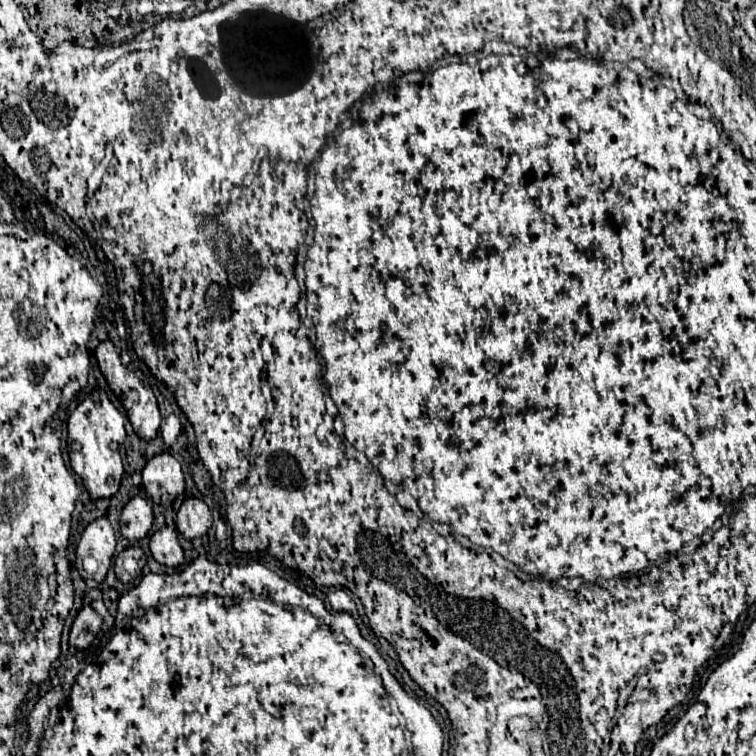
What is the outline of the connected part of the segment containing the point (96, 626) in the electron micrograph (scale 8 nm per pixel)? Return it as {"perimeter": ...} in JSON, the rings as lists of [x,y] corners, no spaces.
{"perimeter":[[[84,606],[78,616],[74,618],[72,630],[70,630],[70,644],[78,650],[84,650],[92,644],[96,634],[102,628],[102,618],[98,612],[94,612],[90,606]]]}

